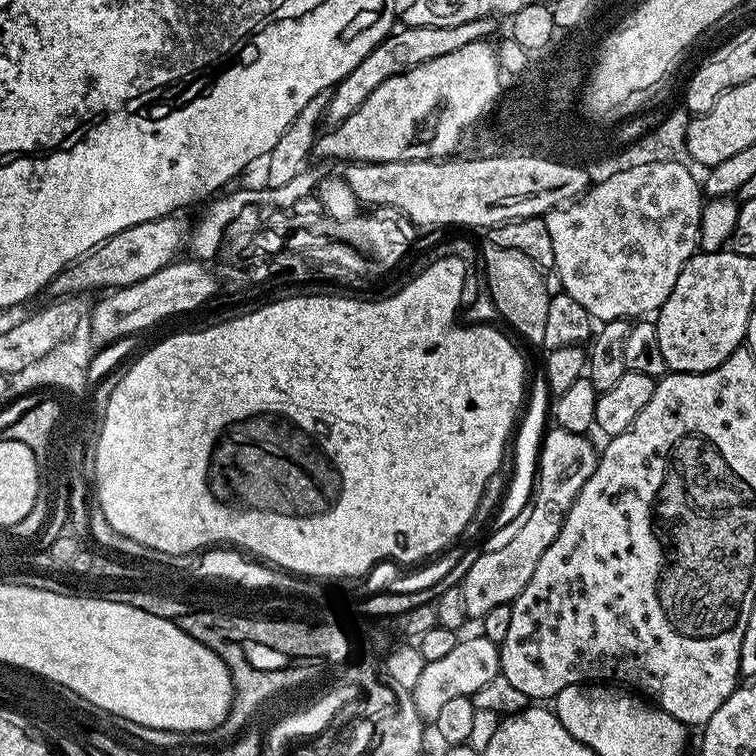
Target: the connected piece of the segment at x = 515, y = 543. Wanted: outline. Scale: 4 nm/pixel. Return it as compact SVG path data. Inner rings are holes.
M555 426L547 429L540 447L534 499L527 509L526 523L522 530L501 548L488 548L484 553L480 552L459 585L469 617L483 618L490 610L494 610L494 606L511 604L518 594L522 594L526 582L530 582L534 575L542 554L546 554L546 550L550 550L550 542L558 538L566 522L566 514L570 506L574 506L586 478L594 474L598 448L588 439L587 435Z

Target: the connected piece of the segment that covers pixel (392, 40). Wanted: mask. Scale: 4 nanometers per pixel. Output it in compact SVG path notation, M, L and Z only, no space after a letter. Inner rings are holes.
M483 16L474 22L462 22L462 26L453 28L404 26L399 29L401 32L393 31L378 47L372 49L370 55L362 58L362 62L358 62L358 66L354 66L354 70L350 70L346 78L342 78L340 83L331 89L326 113L327 123L330 122L329 125L335 126L350 118L350 114L354 114L354 110L358 110L358 106L362 106L362 102L366 102L366 98L370 98L370 94L374 94L374 90L382 86L382 82L386 82L386 78L394 78L410 68L422 66L422 62L442 58L442 54L462 50L462 46L470 46L470 42L492 38L496 32L496 24L497 21L493 17Z

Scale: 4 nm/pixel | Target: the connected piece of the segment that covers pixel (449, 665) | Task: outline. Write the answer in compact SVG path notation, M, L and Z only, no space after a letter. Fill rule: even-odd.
M476 634L469 640L461 638L458 646L450 650L450 654L425 664L418 682L410 689L410 695L421 719L425 722L434 722L443 704L451 702L453 698L471 697L478 690L482 690L482 686L486 686L490 678L498 675L500 675L500 645L490 642L490 638L483 634Z

